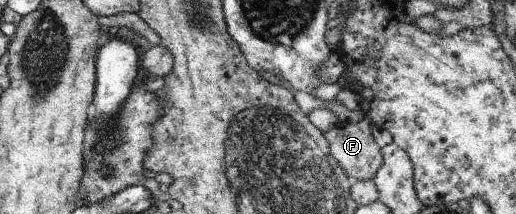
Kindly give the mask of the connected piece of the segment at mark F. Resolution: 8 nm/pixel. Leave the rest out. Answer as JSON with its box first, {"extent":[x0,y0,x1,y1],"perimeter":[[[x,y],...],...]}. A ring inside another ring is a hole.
{"extent":[324,117,383,182],"perimeter":[[[365,117],[358,123],[337,123],[324,134],[332,157],[352,182],[373,180],[383,165],[382,149],[371,135],[373,125]]]}

